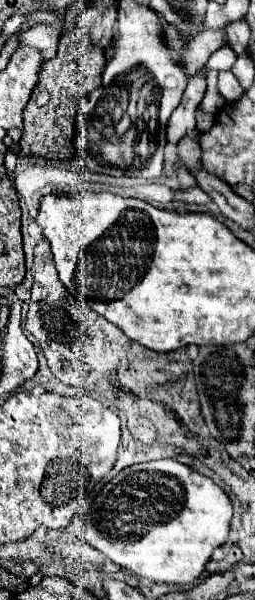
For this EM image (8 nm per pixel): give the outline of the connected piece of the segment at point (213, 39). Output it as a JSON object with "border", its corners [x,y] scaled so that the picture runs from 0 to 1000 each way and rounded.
{"border":[[[796,50],[788,57],[773,57],[765,63],[733,67],[725,87],[710,87],[710,103],[718,103],[718,117],[733,123],[765,123],[773,117],[788,117],[820,93],[859,83],[867,77],[882,77],[882,50]]]}

